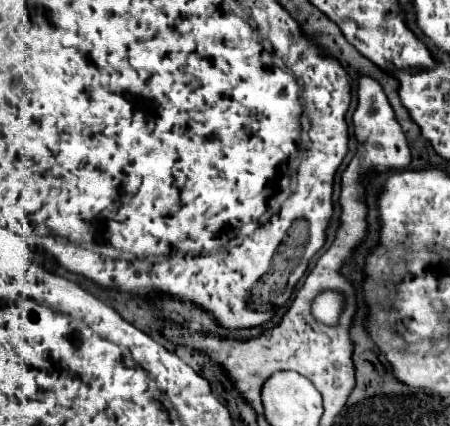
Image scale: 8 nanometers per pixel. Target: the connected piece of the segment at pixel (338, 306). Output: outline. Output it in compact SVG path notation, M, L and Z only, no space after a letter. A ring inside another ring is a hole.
M324 291L322 295L318 295L318 299L314 299L312 303L312 311L314 317L326 325L332 325L338 321L340 313L344 309L344 297L334 293L334 291Z

